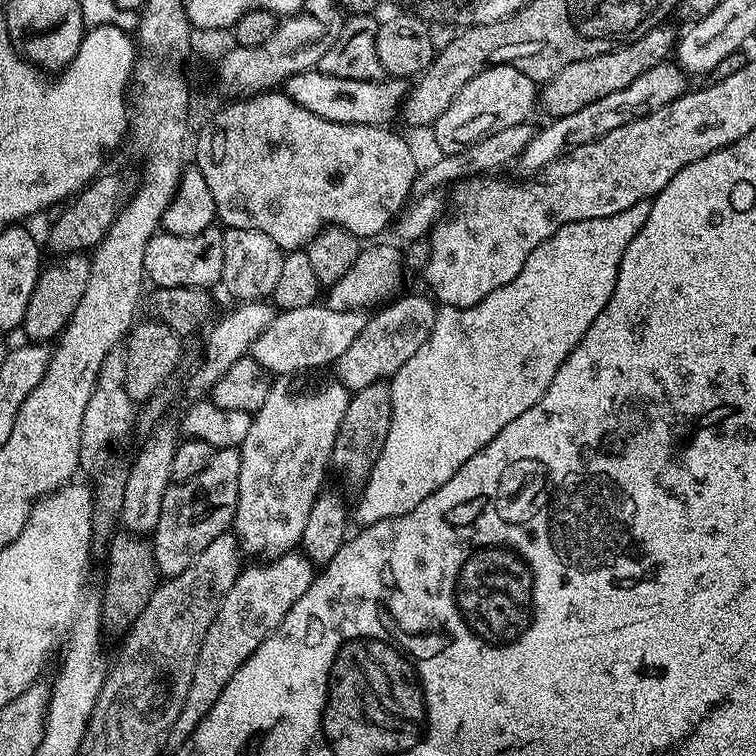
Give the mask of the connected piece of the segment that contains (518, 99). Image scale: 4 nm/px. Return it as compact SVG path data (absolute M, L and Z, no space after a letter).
M495 64L492 68L482 70L442 110L437 118L436 144L441 153L457 152L471 144L477 144L490 134L498 134L498 130L506 130L506 126L518 126L529 119L528 115L538 108L538 84L526 74L522 74L509 64Z

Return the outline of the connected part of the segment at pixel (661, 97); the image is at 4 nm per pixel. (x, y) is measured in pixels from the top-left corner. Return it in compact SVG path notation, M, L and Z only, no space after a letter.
M665 62L646 70L646 74L638 74L626 90L614 90L614 94L606 94L606 98L598 98L598 102L590 102L590 106L582 106L582 110L574 110L574 114L555 117L543 129L536 132L534 138L530 140L530 146L522 150L522 154L514 161L514 168L524 172L525 177L531 178L537 172L541 172L547 164L554 162L559 156L565 156L572 149L594 142L610 130L618 130L618 126L626 126L626 122L634 122L670 102L674 102L678 97L683 96L686 91L684 85L686 73L679 64L675 62Z

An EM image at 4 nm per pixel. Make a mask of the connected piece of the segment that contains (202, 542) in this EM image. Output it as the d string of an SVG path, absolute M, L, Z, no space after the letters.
M217 448L210 462L194 478L173 482L162 494L162 514L158 514L158 526L150 534L154 562L161 577L182 574L218 534L229 531L236 519L238 506L238 474L240 473L240 449Z

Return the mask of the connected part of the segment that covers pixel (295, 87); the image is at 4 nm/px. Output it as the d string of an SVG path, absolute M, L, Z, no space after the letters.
M313 70L291 76L286 81L286 95L298 106L306 106L314 114L330 122L343 124L378 124L387 125L388 120L397 119L408 95L409 85L400 78L382 80L355 80L354 78L334 78L330 74Z

